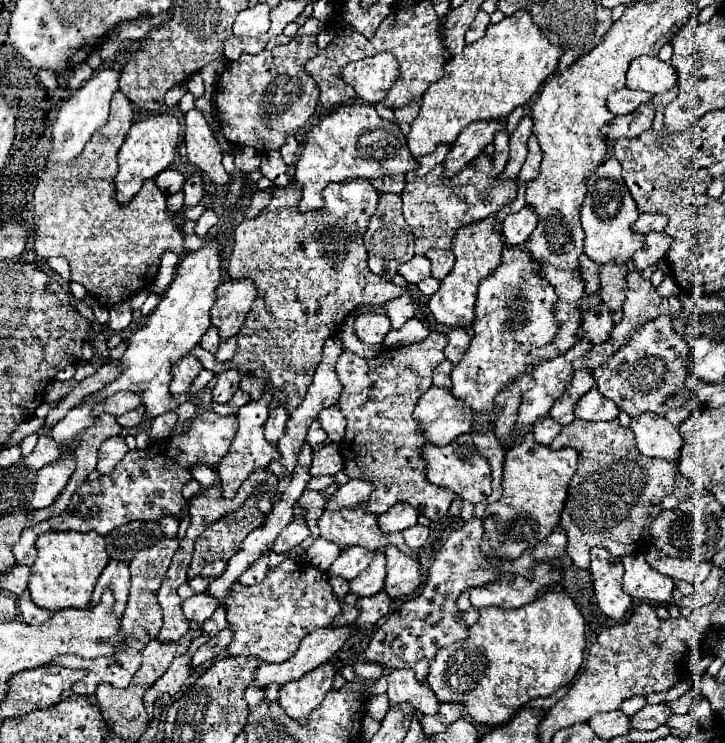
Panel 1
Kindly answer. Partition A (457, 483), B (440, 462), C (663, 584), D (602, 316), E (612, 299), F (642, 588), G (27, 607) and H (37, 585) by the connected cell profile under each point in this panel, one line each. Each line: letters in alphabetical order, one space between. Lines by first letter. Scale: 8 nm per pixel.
A B
C F
D
E
G
H

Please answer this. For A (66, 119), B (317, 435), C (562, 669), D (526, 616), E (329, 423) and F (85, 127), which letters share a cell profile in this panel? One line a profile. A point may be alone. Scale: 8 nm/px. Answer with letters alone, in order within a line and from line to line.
A F
B
C D
E

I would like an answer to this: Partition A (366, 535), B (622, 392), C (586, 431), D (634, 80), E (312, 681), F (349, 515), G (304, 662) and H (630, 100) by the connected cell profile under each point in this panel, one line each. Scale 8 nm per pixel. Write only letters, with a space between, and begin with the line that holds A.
A F
B
C
D
E
G
H

